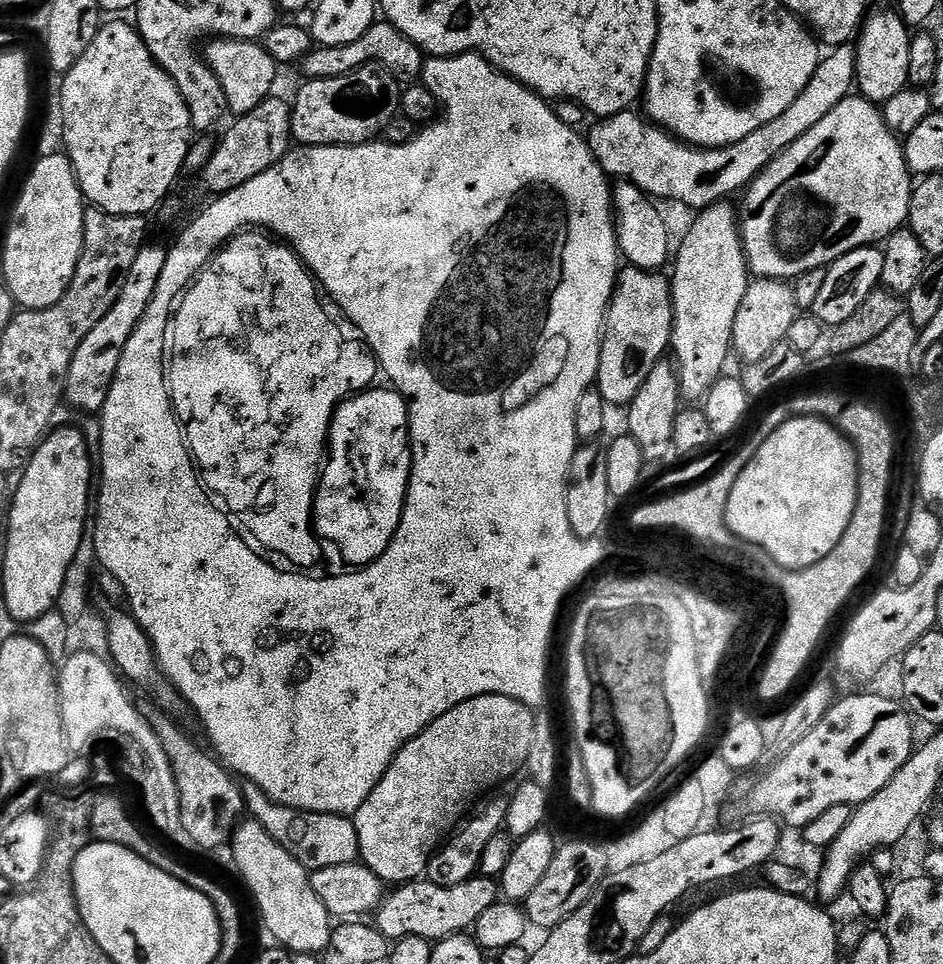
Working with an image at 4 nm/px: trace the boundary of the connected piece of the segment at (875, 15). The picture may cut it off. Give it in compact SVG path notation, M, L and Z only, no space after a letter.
M899 11L875 12L865 15L863 25L855 41L857 91L875 104L883 104L909 87L908 67L910 66L910 46L912 36L904 17Z

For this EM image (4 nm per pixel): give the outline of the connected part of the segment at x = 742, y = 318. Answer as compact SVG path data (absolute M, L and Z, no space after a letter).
M753 279L746 290L746 298L742 298L742 306L738 306L738 318L734 318L732 352L740 355L745 365L762 362L770 350L787 341L797 315L796 290L791 283Z

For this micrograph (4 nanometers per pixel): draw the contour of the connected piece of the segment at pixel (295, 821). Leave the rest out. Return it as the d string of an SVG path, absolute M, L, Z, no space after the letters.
M244 780L240 784L240 793L244 795L247 815L257 820L283 848L293 856L309 873L326 870L326 866L346 866L360 860L358 830L355 819L334 812L298 812L284 804L275 804L254 782Z

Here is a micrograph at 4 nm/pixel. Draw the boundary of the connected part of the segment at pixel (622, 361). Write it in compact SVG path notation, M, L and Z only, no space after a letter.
M625 267L619 273L612 303L608 305L604 344L600 348L595 387L602 394L604 403L631 405L638 390L642 390L642 382L650 378L650 370L665 359L671 342L672 286L669 277L660 272Z

